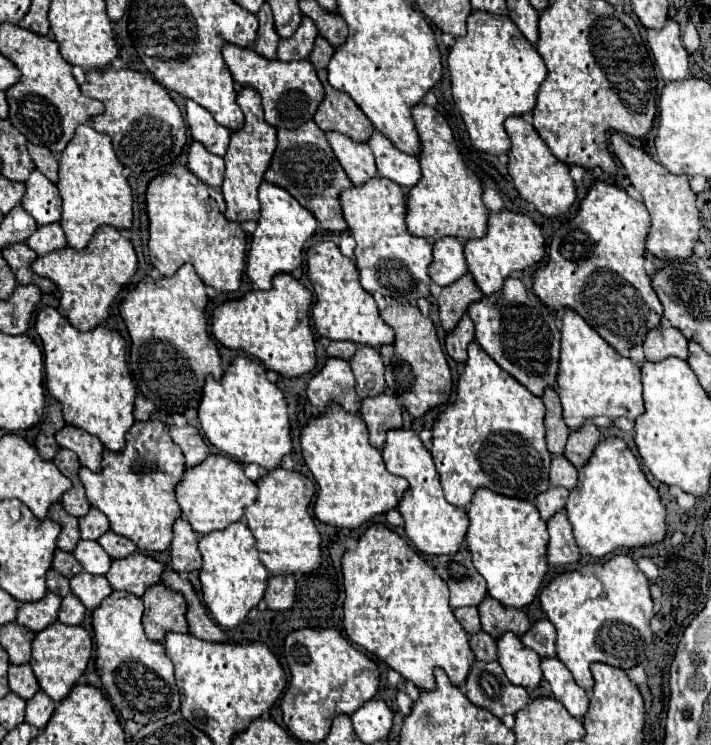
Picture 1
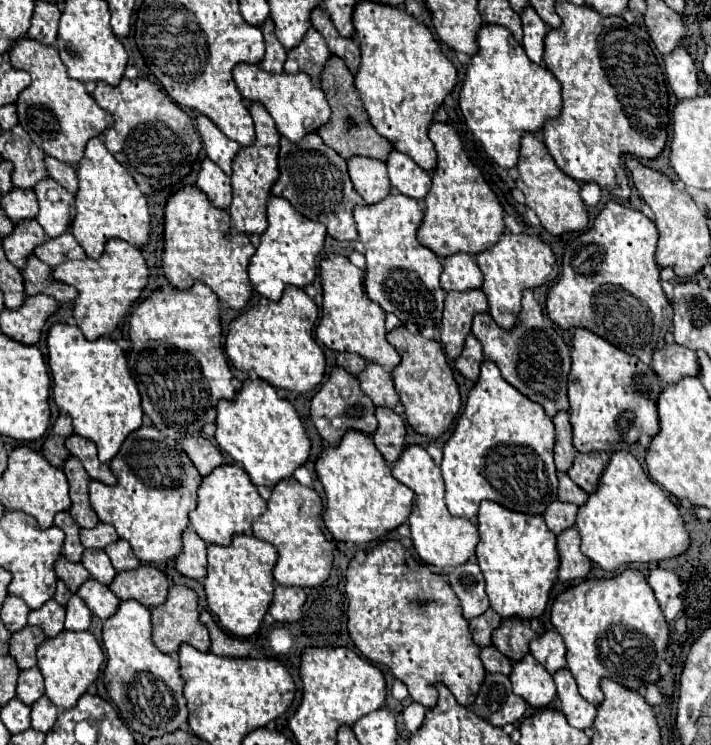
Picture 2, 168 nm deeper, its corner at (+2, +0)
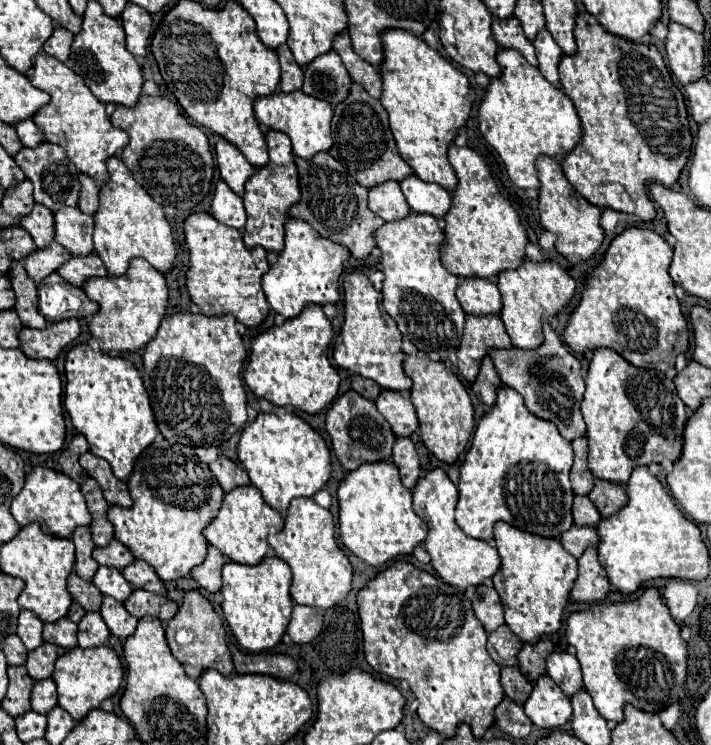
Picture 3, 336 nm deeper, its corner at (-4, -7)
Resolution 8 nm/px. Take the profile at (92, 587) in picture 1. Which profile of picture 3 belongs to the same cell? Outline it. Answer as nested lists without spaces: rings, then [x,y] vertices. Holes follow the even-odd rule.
[[[104,596],[104,602],[102,602],[102,610],[100,610],[100,616],[104,618],[104,622],[108,624],[110,632],[114,636],[118,636],[122,642],[134,634],[136,630],[136,624],[138,624],[138,618],[130,616],[124,608],[122,602],[110,598],[110,596]]]

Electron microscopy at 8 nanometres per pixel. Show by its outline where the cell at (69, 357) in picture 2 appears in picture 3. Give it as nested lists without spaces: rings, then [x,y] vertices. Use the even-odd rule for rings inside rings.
[[[88,344],[74,346],[66,356],[64,406],[74,428],[86,436],[90,452],[104,458],[118,480],[128,480],[134,460],[154,442],[158,426],[140,372],[122,356],[110,356]]]

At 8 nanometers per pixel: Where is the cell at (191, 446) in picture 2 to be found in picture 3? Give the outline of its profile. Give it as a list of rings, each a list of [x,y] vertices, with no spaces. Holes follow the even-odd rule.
[[[220,456],[216,462],[212,462],[210,470],[218,478],[224,492],[234,490],[236,486],[250,486],[250,478],[246,476],[246,470],[226,456]]]

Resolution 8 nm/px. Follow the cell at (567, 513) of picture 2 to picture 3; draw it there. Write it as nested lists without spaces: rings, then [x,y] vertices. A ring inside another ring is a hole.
[[[572,526],[568,532],[562,534],[560,544],[572,554],[572,556],[582,556],[582,552],[588,548],[588,544],[598,544],[598,530],[592,526]]]

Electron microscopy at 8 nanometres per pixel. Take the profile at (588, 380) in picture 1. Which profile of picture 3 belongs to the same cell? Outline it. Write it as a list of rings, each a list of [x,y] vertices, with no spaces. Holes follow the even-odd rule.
[[[600,348],[592,354],[582,400],[582,414],[588,426],[590,472],[612,484],[626,484],[634,466],[662,464],[664,458],[670,462],[678,460],[682,456],[682,432],[690,410],[680,400],[674,382],[666,374],[660,380],[658,370],[634,368],[614,350]]]

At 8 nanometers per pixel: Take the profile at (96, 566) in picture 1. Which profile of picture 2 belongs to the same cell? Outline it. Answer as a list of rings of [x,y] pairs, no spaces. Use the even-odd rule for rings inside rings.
[[[86,549],[84,551],[84,557],[82,557],[82,565],[88,569],[90,577],[104,583],[104,585],[110,585],[116,571],[112,569],[112,563],[108,561],[108,555],[104,549]]]

